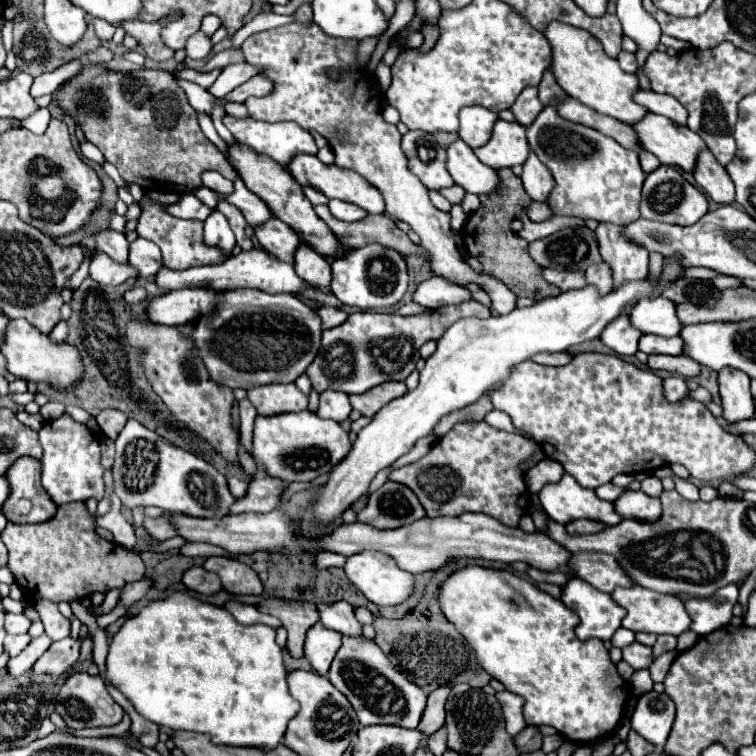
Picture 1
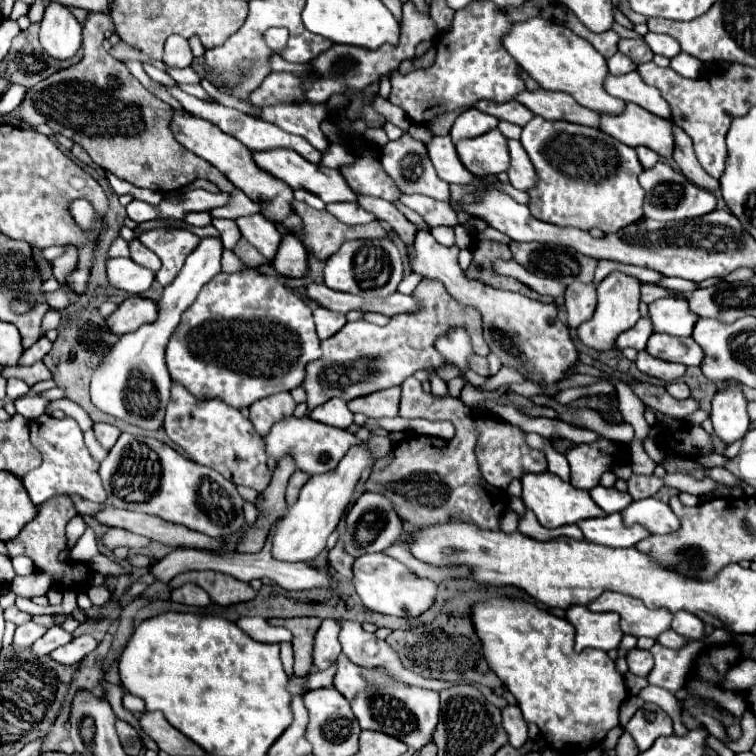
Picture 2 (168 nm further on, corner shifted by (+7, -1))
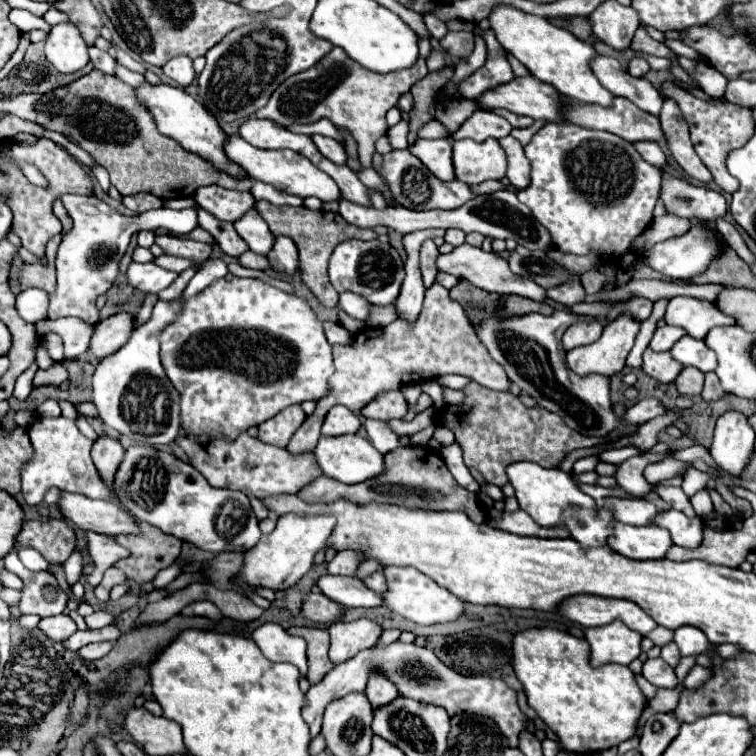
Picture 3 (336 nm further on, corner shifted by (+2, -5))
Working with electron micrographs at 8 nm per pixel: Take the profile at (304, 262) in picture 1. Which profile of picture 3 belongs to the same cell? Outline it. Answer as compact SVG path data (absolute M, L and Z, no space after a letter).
M275 237L273 249L267 253L273 271L293 275L297 271L297 247L289 237Z

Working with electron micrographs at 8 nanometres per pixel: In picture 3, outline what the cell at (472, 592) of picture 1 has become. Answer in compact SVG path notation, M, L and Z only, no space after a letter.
M529 629L515 635L513 643L513 667L527 693L529 707L537 711L543 723L559 737L559 741L573 753L589 755L603 749L617 747L631 739L637 729L637 721L645 709L645 695L641 693L635 675L625 665L601 665L591 667L589 643L557 629Z

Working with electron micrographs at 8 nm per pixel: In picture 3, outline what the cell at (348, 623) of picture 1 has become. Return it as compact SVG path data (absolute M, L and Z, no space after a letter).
M373 673L373 677L369 679L369 689L365 689L365 695L369 697L369 701L375 709L385 707L399 697L397 687L391 681L385 681L381 677L381 673Z

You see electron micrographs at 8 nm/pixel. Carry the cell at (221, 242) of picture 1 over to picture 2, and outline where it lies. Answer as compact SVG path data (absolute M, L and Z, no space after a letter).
M220 237L200 239L198 247L188 255L178 277L168 287L164 287L164 293L158 299L158 305L160 305L158 321L142 325L134 333L122 335L120 341L108 351L108 357L104 357L100 369L96 369L90 383L92 403L100 411L152 431L162 425L164 409L170 397L170 383L172 383L170 373L166 369L168 339L172 337L172 331L176 329L182 311L192 305L202 285L206 285L212 277L220 273L222 251L224 247Z

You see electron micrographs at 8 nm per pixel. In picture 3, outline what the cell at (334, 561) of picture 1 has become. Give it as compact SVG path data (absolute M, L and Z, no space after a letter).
M381 571L371 573L367 579L363 579L363 583L365 583L369 589L373 589L373 591L379 591L379 593L387 591L387 589L385 589L385 587L387 587L387 581L385 581L385 577L383 577Z

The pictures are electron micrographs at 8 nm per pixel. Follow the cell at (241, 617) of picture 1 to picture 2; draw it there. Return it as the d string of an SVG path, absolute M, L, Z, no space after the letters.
M240 617L236 621L236 625L242 631L246 631L252 639L256 639L256 641L280 643L280 641L290 641L292 639L292 633L288 633L288 629L284 629L284 627L272 627L262 617Z

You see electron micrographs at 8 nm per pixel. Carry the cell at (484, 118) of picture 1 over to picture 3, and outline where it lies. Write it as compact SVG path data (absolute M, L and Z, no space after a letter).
M477 109L477 111L459 127L459 131L453 133L451 139L465 139L465 137L469 137L469 139L473 139L473 141L477 141L477 143L483 143L483 141L489 139L489 137L501 139L501 137L509 135L511 129L513 129L513 127L511 127L503 117L495 115L493 111Z

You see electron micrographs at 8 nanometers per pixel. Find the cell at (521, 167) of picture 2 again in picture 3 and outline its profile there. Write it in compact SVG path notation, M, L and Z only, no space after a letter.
M503 137L499 139L499 145L503 147L507 155L507 179L515 189L525 189L529 185L529 159L523 153L523 145L515 137Z

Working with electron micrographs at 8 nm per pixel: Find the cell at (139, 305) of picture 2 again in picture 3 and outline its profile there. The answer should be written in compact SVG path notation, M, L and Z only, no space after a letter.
M117 313L95 325L95 333L89 343L89 351L97 359L105 359L119 351L133 331L133 317L127 313Z

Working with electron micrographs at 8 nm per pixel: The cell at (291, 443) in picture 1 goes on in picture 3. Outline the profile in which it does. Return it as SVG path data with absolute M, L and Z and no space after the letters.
M341 435L341 437L321 437L315 447L315 457L321 467L321 471L337 479L341 483L363 483L367 479L373 479L385 471L383 455L365 439L359 435Z

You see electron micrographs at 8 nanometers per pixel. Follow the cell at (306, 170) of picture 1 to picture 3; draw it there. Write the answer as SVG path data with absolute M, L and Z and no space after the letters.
M233 133L233 135L227 135L225 155L227 155L229 161L233 161L241 169L245 169L245 173L251 179L269 183L269 185L273 185L279 191L285 191L285 193L291 193L291 195L299 195L303 199L305 197L317 197L321 201L341 199L337 183L327 173L323 173L321 169L313 167L313 163L309 163L307 157L299 155L297 151L259 151L257 147L253 147L245 139L241 139L237 133Z

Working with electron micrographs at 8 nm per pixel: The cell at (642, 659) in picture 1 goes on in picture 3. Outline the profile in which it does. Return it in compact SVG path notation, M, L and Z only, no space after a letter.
M647 659L643 665L643 677L661 689L675 689L677 687L675 671L663 659Z

